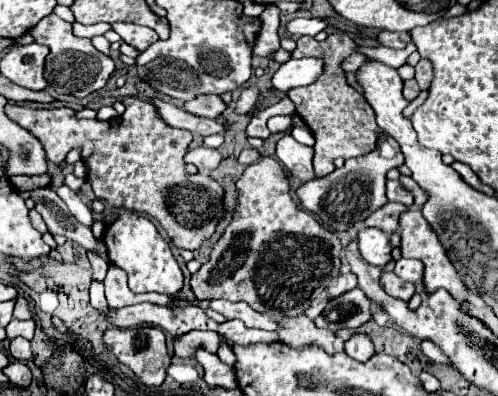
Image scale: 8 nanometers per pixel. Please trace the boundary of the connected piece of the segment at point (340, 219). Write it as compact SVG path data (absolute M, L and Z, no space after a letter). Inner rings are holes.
M378 148L370 154L364 156L356 156L344 162L342 168L336 168L332 174L318 178L318 180L310 180L306 184L302 184L296 194L302 202L302 206L320 216L322 224L328 224L328 228L334 228L336 232L344 232L348 230L354 220L356 214L362 212L362 218L368 218L372 212L376 212L378 208L382 208L388 198L386 198L386 172L394 166L402 166L404 164L404 156L401 151L390 160L382 158Z

